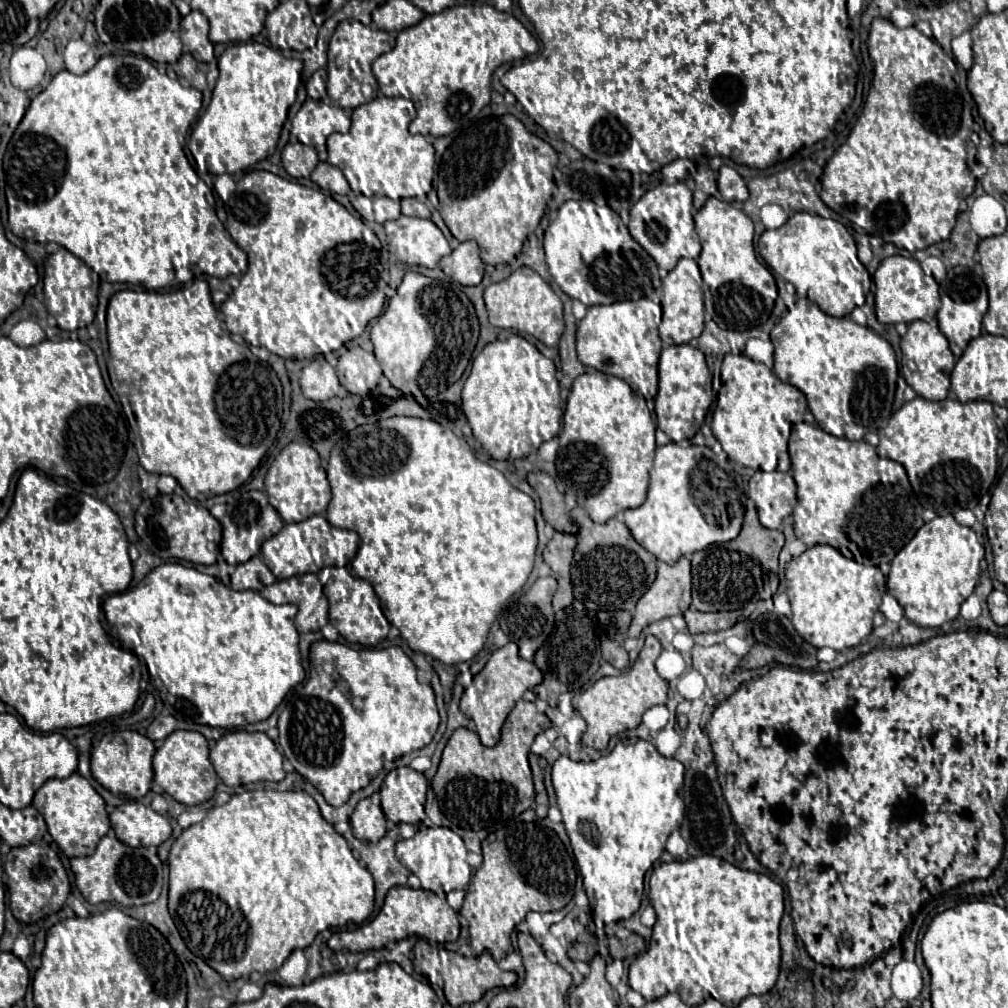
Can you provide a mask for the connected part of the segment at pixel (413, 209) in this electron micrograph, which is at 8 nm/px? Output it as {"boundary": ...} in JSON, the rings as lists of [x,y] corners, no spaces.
{"boundary":[[[403,199],[401,201],[401,211],[403,215],[411,215],[411,217],[431,217],[431,211],[427,205],[423,205],[419,199]]]}

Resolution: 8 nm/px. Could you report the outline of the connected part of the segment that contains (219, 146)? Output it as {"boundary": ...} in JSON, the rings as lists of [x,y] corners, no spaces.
{"boundary":[[[237,43],[223,51],[218,58],[219,77],[213,99],[197,121],[191,133],[193,139],[189,139],[197,174],[209,187],[213,186],[214,175],[233,175],[275,151],[287,109],[301,85],[301,67],[299,59],[287,59],[263,43]]]}

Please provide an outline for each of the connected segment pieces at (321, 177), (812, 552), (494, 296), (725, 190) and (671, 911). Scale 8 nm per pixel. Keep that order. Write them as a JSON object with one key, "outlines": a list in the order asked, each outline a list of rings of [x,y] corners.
{"outlines":[[[[319,163],[317,167],[315,167],[315,171],[311,173],[311,179],[321,187],[321,189],[329,189],[329,181],[331,181],[331,165],[329,163]]],[[[813,545],[811,549],[795,557],[785,569],[785,583],[793,607],[795,631],[813,647],[831,647],[835,651],[845,651],[859,645],[873,631],[873,615],[881,605],[883,593],[887,591],[885,577],[879,567],[861,565],[853,559],[847,559],[831,545]]],[[[519,267],[507,279],[499,283],[491,283],[483,291],[483,299],[487,305],[489,323],[501,329],[515,329],[519,333],[529,333],[543,341],[549,347],[557,347],[559,337],[565,329],[563,323],[563,303],[559,295],[551,289],[549,283],[541,279],[541,275],[529,267]]],[[[723,165],[719,169],[717,183],[719,183],[719,193],[725,201],[745,201],[749,197],[745,181],[741,179],[741,175],[733,167]]],[[[701,855],[689,861],[671,861],[655,867],[649,879],[649,899],[657,911],[648,948],[629,967],[629,985],[647,1001],[677,993],[687,1005],[715,997],[727,1007],[737,1007],[747,995],[765,995],[777,981],[781,949],[779,921],[783,915],[783,889],[767,875],[737,869],[735,865]]]]}

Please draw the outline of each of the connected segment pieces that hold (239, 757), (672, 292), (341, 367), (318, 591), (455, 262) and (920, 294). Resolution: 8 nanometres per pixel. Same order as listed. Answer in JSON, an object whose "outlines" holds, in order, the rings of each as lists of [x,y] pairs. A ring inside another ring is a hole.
{"outlines":[[[[243,729],[229,731],[215,741],[209,757],[215,767],[217,777],[229,787],[257,783],[257,781],[281,781],[285,777],[283,755],[265,733],[249,733]]],[[[681,258],[673,271],[662,280],[661,307],[662,321],[659,325],[659,337],[665,345],[689,343],[699,337],[704,329],[704,303],[701,291],[702,276],[695,260]]],[[[361,347],[347,349],[337,363],[337,377],[341,385],[355,395],[367,395],[381,379],[381,367],[373,353]]],[[[305,573],[275,581],[273,585],[265,587],[261,595],[275,605],[281,603],[297,605],[299,611],[295,617],[295,627],[299,633],[319,631],[329,621],[327,597],[323,595],[323,585],[319,583],[315,573]]],[[[463,241],[451,255],[441,259],[439,267],[449,279],[461,285],[479,285],[483,279],[483,261],[475,241]]],[[[891,255],[881,261],[879,269],[873,275],[875,281],[875,315],[879,323],[909,323],[915,319],[921,321],[933,321],[941,301],[937,289],[929,287],[925,283],[925,273],[921,269],[921,263],[903,255]]]]}

